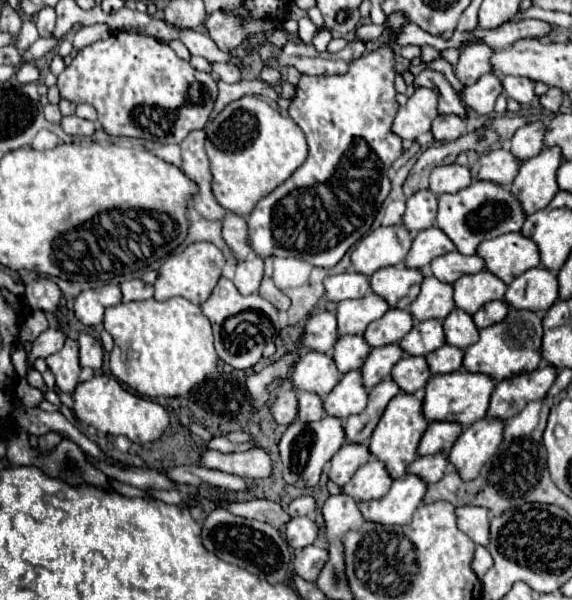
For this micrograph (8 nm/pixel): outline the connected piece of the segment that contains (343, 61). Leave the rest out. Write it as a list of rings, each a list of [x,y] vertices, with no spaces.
[[[292,39],[286,41],[278,63],[292,65],[304,75],[344,75],[352,61],[362,57],[364,43],[362,41],[350,41],[342,51],[338,53],[320,53],[314,45],[294,43]]]

